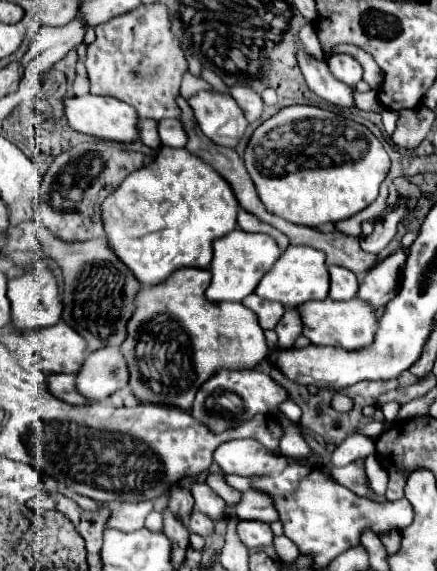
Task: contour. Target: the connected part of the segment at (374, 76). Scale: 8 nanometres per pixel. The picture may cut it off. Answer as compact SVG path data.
M342 45L338 49L334 47L330 53L324 53L324 57L328 59L330 55L336 55L336 53L348 53L354 56L363 67L363 80L370 85L371 89L380 87L379 83L382 83L383 79L382 72L369 53L353 45Z

